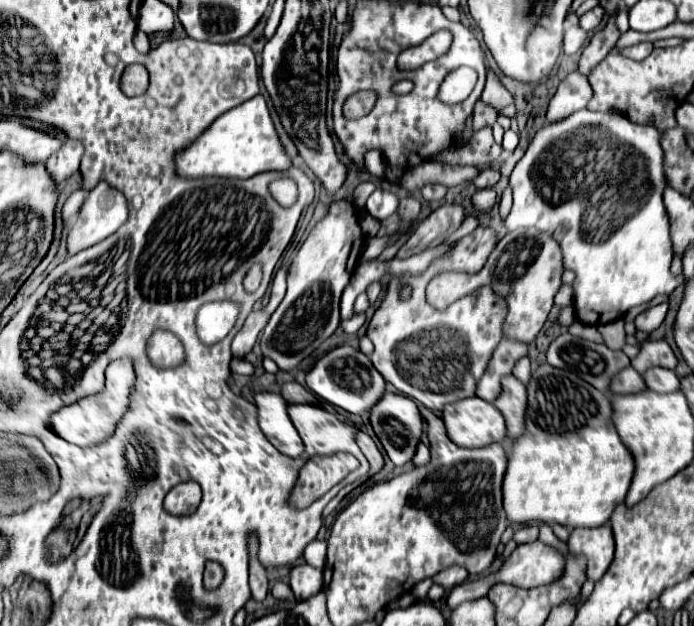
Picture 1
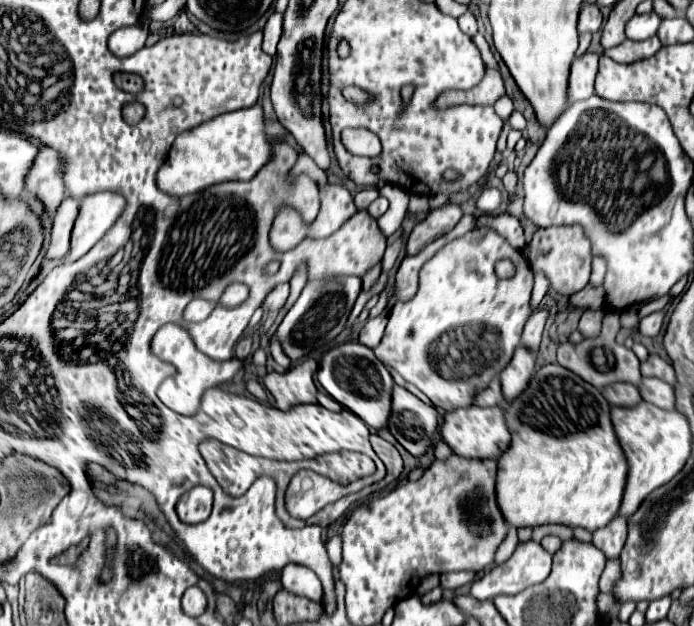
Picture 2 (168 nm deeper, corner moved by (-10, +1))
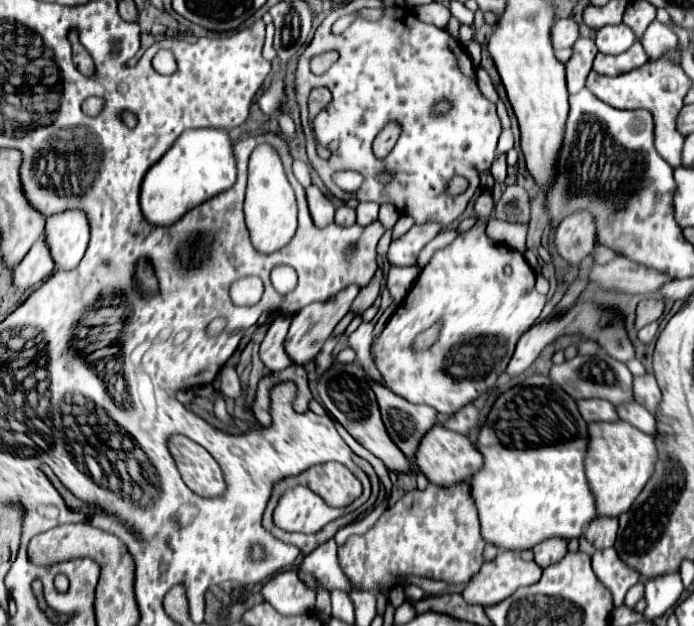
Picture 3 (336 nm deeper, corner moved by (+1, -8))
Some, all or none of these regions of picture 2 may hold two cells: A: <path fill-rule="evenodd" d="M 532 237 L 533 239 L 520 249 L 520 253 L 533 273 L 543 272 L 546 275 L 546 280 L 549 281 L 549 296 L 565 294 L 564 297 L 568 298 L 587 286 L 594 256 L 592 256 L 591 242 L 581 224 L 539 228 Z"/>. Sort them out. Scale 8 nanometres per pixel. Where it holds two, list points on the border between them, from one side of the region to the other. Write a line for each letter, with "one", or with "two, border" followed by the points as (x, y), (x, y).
A: one

